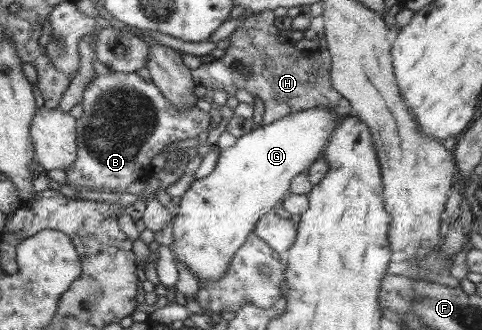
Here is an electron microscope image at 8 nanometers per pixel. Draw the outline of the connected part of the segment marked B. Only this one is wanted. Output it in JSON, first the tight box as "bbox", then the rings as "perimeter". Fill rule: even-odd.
{"bbox":[63,70,212,193],"perimeter":[[[109,70],[106,74],[97,74],[86,83],[80,103],[84,114],[76,120],[77,160],[63,171],[68,175],[70,185],[80,185],[81,188],[109,188],[113,193],[125,193],[135,181],[152,177],[151,160],[165,146],[175,141],[193,139],[212,127],[209,112],[196,105],[189,109],[176,109],[161,95],[161,90],[150,78],[143,78],[137,72]]]}

